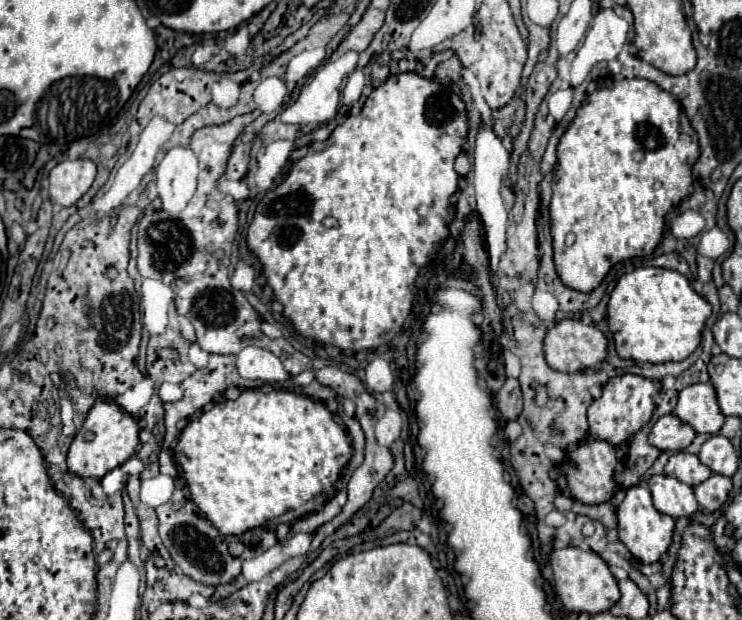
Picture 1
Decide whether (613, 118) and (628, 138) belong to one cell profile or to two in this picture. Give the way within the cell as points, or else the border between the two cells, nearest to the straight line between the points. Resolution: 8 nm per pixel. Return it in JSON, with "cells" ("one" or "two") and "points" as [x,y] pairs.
{"cells":"one","points":[[610,133],[615,142]]}

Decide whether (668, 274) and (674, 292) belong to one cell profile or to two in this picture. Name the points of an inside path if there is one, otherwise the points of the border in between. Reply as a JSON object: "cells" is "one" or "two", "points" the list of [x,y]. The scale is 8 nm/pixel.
{"cells":"one","points":[[673,290]]}

